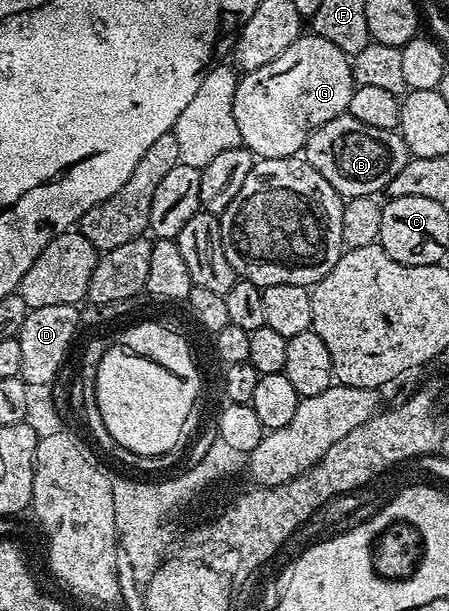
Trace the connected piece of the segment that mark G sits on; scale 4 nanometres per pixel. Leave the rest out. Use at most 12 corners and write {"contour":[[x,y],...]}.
{"contour":[[301,34],[243,73],[234,122],[243,147],[297,155],[347,113],[352,62]]}

